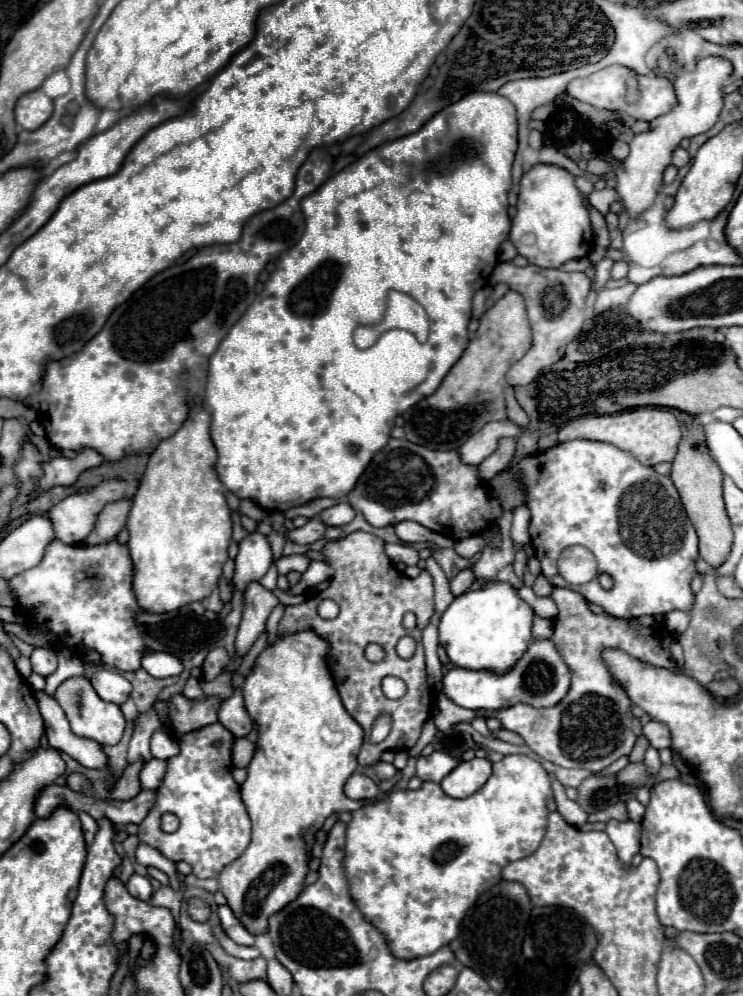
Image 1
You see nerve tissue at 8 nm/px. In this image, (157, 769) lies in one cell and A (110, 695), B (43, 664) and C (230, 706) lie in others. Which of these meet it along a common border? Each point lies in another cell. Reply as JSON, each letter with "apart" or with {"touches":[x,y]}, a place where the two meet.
{"A":"apart","B":"apart","C":"apart"}

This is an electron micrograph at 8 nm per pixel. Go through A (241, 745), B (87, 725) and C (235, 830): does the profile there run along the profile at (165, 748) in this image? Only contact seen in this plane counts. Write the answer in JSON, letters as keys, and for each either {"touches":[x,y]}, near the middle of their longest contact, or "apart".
{"A":"apart","B":"apart","C":{"touches":[178,747]}}

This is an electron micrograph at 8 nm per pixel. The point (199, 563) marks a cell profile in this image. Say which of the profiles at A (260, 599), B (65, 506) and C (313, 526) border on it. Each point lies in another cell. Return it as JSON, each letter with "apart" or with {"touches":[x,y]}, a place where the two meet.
{"A":"apart","B":{"touches":[136,490]},"C":"apart"}

